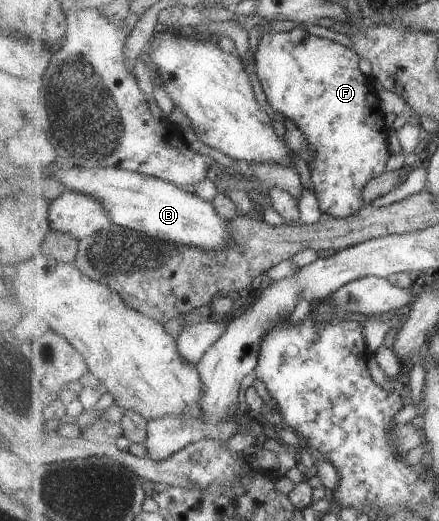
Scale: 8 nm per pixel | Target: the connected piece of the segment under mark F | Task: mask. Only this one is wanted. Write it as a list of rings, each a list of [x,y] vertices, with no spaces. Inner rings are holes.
[[[299,28],[287,32],[263,34],[260,37],[259,47],[257,47],[257,51],[255,51],[253,55],[254,62],[257,63],[257,65],[255,65],[257,77],[259,77],[259,81],[261,81],[262,89],[266,94],[266,99],[272,112],[281,119],[291,119],[311,146],[311,150],[313,151],[311,157],[313,157],[313,160],[308,167],[309,177],[313,184],[315,197],[317,197],[317,201],[319,201],[319,205],[321,206],[321,211],[337,219],[349,219],[356,216],[360,213],[360,210],[363,210],[364,206],[367,205],[365,199],[363,199],[363,189],[365,189],[365,185],[385,173],[387,161],[389,161],[389,157],[392,154],[388,147],[387,139],[390,129],[385,125],[385,111],[384,108],[381,107],[380,97],[372,86],[372,77],[363,74],[363,71],[359,69],[359,63],[361,63],[362,57],[352,48],[345,47],[345,45],[341,45],[341,43],[335,43],[335,41],[326,38],[311,35],[307,30]]]

